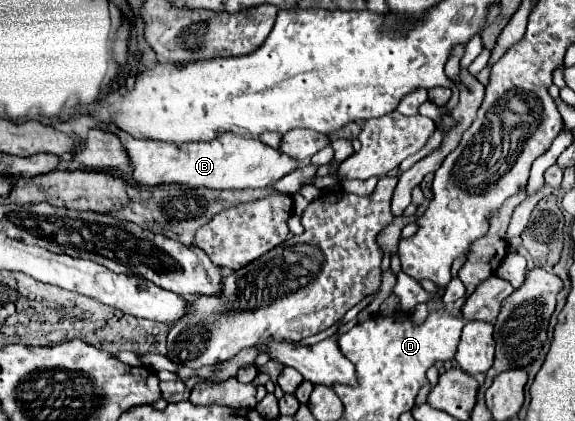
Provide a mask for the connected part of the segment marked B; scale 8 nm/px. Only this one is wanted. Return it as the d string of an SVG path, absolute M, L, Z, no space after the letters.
M111 127L115 135L121 137L131 165L135 167L135 181L141 185L163 185L177 183L187 187L209 187L209 189L247 189L247 187L269 187L287 173L301 167L301 163L285 153L279 153L273 147L267 147L259 139L243 137L235 133L223 133L213 141L199 143L163 143L163 141L147 141L135 139L115 127Z

